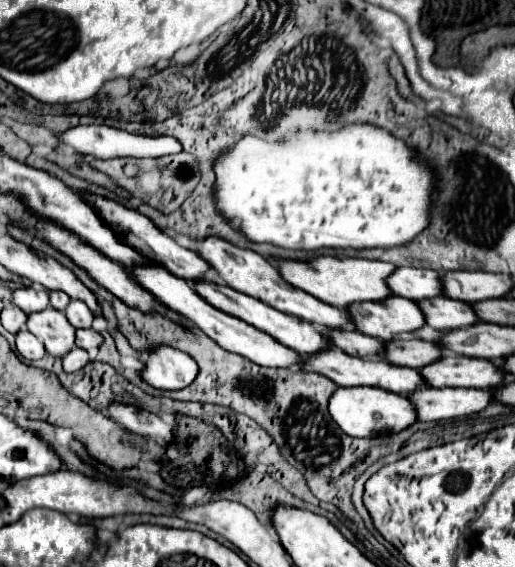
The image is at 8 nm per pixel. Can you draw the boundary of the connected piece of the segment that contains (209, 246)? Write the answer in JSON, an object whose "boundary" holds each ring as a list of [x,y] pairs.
{"boundary":[[[206,237],[206,239],[196,241],[196,253],[206,263],[210,263],[210,267],[218,273],[218,277],[222,279],[224,285],[228,285],[228,287],[232,287],[240,293],[246,293],[250,297],[256,297],[256,299],[264,301],[266,305],[272,305],[274,309],[280,309],[282,313],[300,317],[308,323],[318,323],[324,329],[338,329],[338,327],[350,323],[350,317],[348,317],[348,313],[344,313],[344,309],[326,305],[326,303],[318,301],[316,297],[310,297],[308,293],[302,293],[300,289],[294,289],[292,285],[288,285],[280,277],[280,273],[262,255],[258,255],[250,249],[238,247],[238,245],[222,239],[222,237]]]}

